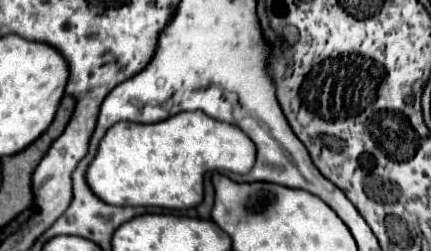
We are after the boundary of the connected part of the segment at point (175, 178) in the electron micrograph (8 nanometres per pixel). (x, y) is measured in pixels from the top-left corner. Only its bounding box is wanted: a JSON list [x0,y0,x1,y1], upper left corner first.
[86,111,254,209]

